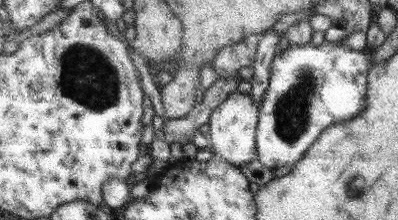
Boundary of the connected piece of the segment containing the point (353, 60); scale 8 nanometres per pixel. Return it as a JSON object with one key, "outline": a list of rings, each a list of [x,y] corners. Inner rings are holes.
{"outline":[[[324,41],[321,46],[281,46],[272,61],[269,85],[259,106],[259,126],[255,136],[257,159],[270,169],[296,164],[315,144],[322,130],[336,122],[354,118],[366,106],[367,74],[372,64],[373,52],[370,48],[350,50],[342,42]]]}

